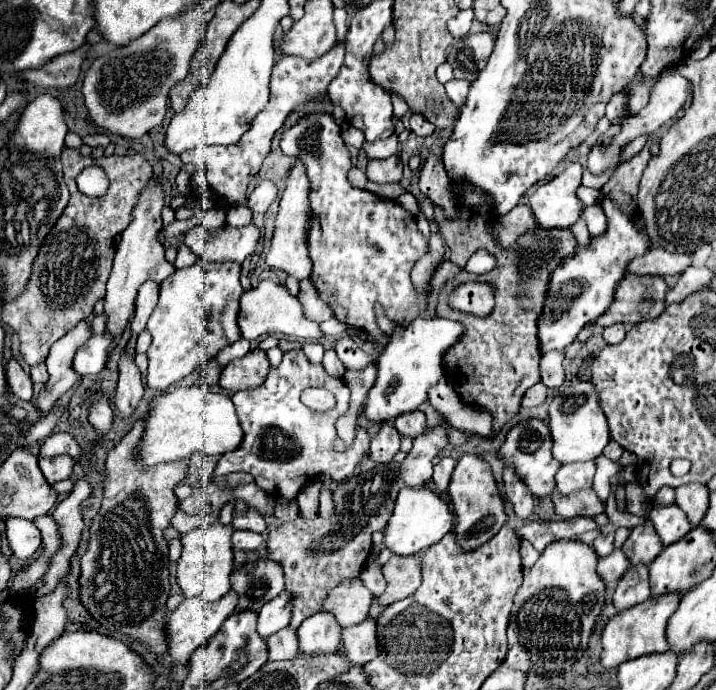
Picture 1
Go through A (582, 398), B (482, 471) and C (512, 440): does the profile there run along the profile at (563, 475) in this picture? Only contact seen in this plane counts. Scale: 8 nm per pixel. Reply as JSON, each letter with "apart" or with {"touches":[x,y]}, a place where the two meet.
{"A":{"touches":[578,461]},"B":"apart","C":{"touches":[555,475]}}

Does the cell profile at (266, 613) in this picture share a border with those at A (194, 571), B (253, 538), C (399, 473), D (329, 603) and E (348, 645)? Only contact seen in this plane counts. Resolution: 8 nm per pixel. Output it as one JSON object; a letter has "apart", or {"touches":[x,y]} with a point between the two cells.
{"A":"apart","B":"apart","C":{"touches":[288,605]},"D":"apart","E":"apart"}

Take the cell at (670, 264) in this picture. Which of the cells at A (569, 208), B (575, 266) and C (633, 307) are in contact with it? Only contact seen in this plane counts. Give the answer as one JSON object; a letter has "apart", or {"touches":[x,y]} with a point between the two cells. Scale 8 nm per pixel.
{"A":"apart","B":{"touches":[635,256]},"C":{"touches":[643,275]}}

